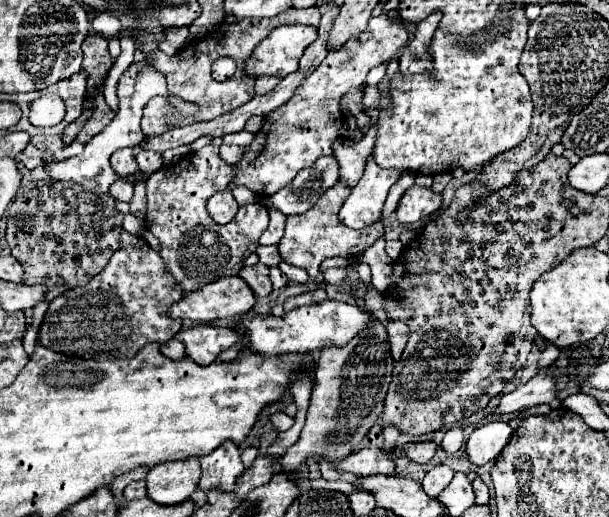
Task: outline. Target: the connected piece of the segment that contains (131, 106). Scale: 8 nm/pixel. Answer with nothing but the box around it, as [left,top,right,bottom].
[45,58,167,194]

